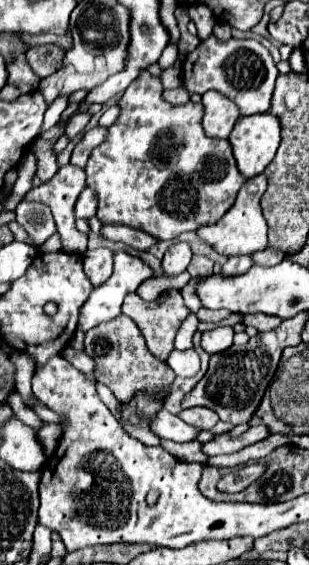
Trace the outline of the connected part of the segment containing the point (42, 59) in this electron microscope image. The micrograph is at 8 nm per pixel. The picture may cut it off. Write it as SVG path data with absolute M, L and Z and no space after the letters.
M39 45L39 47L27 49L27 63L41 79L55 73L61 67L63 57L65 57L65 51L57 45Z

